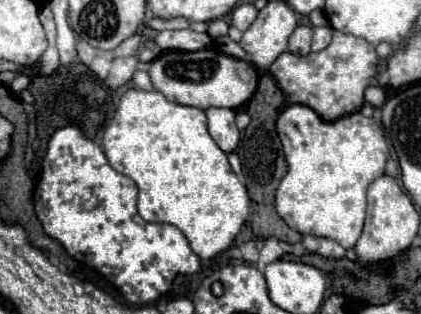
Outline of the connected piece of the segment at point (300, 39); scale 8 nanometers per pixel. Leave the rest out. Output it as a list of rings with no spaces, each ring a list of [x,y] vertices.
[[[298,26],[292,36],[290,36],[290,46],[288,50],[292,54],[300,54],[306,56],[310,54],[310,42],[312,42],[312,28],[310,26]]]

